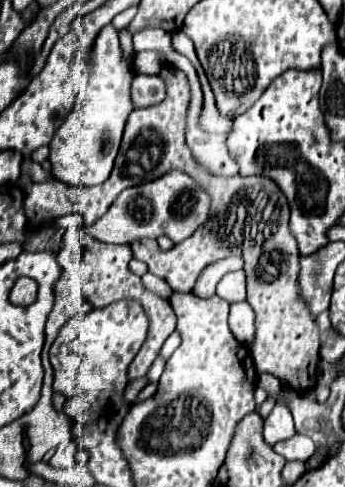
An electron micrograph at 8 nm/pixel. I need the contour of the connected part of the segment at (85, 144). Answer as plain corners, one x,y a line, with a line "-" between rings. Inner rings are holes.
112,24
98,32
90,52
90,66
90,84
86,92
78,94
78,98
85,98
81,103
82,108
68,112
52,142
48,144
52,176
68,186
96,186
110,176
122,142
126,118
134,110
130,96
132,78
136,74
134,64
124,56
116,28

